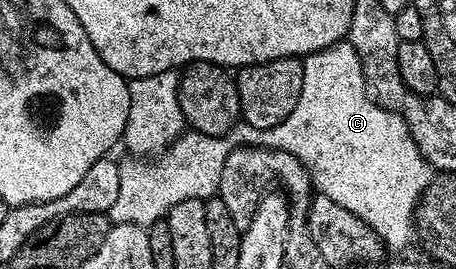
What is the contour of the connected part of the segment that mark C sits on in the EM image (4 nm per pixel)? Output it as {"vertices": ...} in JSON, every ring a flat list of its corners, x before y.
{"vertices":[[343,40,337,42,334,46,325,46,322,50,317,50,315,54,305,55,304,61,302,63,304,68,304,88,300,92,300,100,296,100,296,108,289,113,280,124,274,128,262,129,255,128,252,124,248,124,244,121,239,121,237,125,233,126,226,134,222,135,210,135,200,133,198,131,187,131,186,135,181,136,182,130,187,129,186,121,184,120,184,112,180,110,180,96,178,95,178,80,180,77,178,70,165,70,164,72,156,72,152,76,140,76,139,78,129,79,130,84,130,103,128,104,128,120,126,121,126,130,122,134,121,141,126,142,126,146,134,154,162,154,166,149,168,151,160,160,160,164,156,162,142,162,140,160,122,160,119,163,120,166,120,195,117,196,115,204,110,209,108,215,111,223,113,225,118,225,120,223,130,223,133,226,140,226,143,228,149,228,150,225,161,221,172,207,180,203,182,200,186,199,200,199,202,201,207,200,207,198,215,197,218,194,218,188,220,184,220,177,223,176,224,164,227,163,228,156,234,149,245,148,248,146,258,146,264,150,269,150,272,148,274,152,281,152,283,155,297,158,303,166,306,167,308,171,309,181,312,183,314,181,314,190,319,194,331,197,332,200,340,204,341,207,346,208,349,212,354,213,379,235,382,241,387,247,392,251,402,250,406,245,409,244,410,238,415,237,414,232,414,210,418,206,418,201,420,196,428,188,432,177,432,168,424,160,424,156,416,148,416,144,412,140,412,136,408,132,408,128,404,124,404,120,398,114,391,114,389,110,383,110,377,102,374,101,373,97,368,93,366,88,366,81,364,80,364,72,362,71,362,65,360,64,360,56,356,56,356,48,352,48,352,44,349,40]]}

